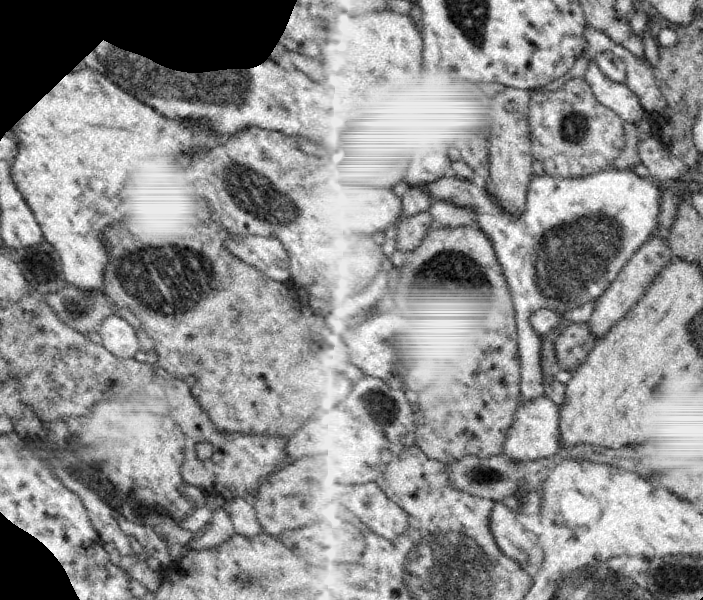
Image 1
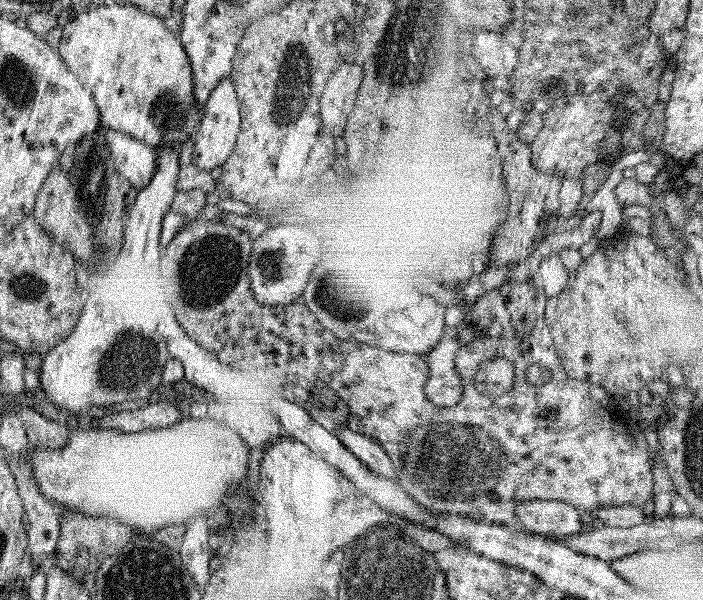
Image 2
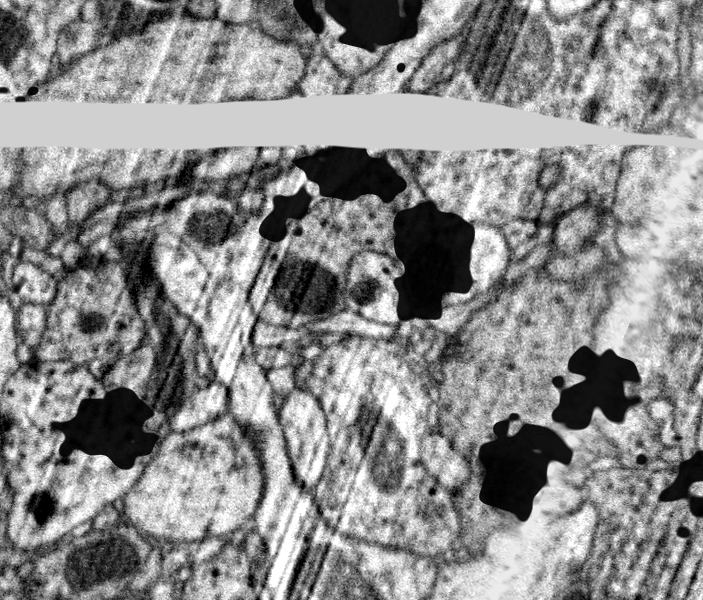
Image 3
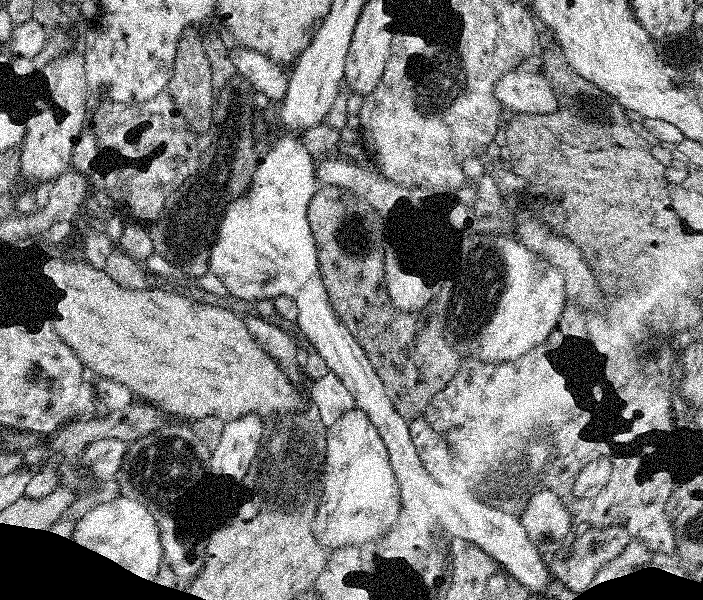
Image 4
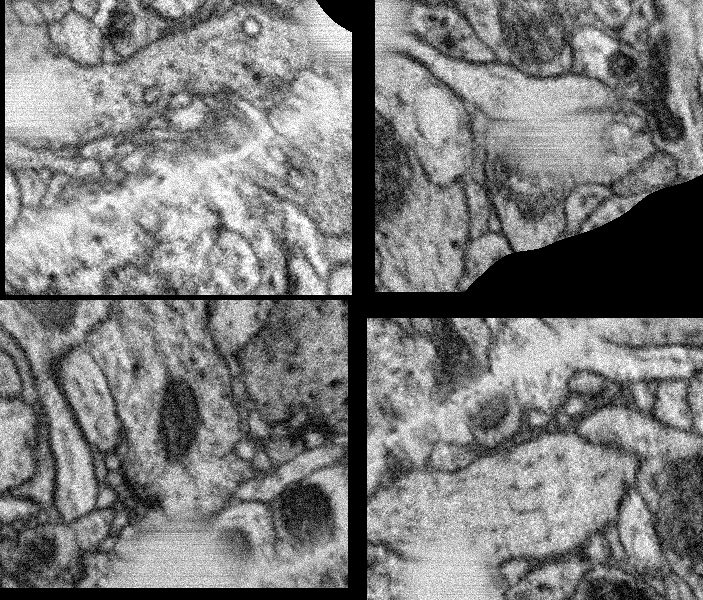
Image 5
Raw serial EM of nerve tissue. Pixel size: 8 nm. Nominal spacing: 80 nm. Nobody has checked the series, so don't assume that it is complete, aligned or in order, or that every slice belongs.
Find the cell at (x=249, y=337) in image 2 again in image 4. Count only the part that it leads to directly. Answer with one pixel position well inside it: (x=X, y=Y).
(x=407, y=357)

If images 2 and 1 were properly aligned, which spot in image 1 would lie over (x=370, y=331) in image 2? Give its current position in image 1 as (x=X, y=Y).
(x=385, y=442)

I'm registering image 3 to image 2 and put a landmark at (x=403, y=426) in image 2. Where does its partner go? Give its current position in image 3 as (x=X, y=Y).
(x=473, y=91)

